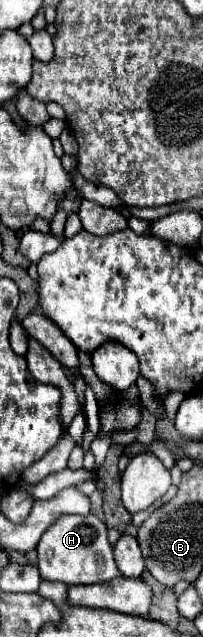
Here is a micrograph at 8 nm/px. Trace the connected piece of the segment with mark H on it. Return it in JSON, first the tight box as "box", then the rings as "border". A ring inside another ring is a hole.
{"box":[38,515,120,585],"border":[[[96,515],[60,517],[38,543],[38,571],[46,581],[62,581],[66,585],[100,583],[120,577],[112,557],[112,545],[106,537],[106,525]],[[108,545],[108,547],[106,547]]]}

